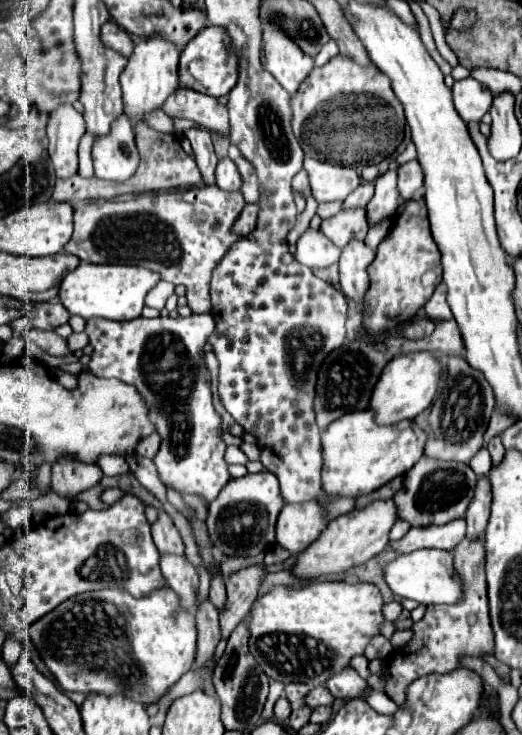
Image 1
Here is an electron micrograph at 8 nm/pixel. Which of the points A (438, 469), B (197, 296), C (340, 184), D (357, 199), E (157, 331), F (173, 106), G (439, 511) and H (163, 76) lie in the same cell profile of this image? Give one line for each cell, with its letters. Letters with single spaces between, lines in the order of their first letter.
A G
B
C
D
E
F
H

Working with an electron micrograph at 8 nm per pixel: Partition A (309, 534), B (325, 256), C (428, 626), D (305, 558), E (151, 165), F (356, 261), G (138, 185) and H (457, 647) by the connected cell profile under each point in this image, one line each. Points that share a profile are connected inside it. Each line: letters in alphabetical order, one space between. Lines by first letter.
A
B
C H
D
E G
F

